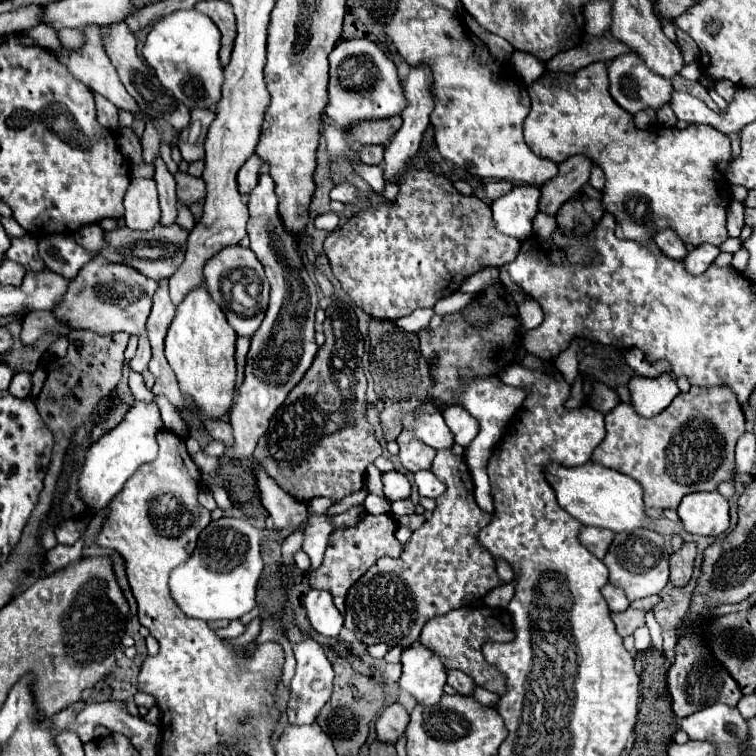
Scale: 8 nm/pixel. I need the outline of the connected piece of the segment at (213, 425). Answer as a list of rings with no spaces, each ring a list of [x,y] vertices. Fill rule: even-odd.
[[[217,419],[217,421],[211,421],[211,423],[205,423],[209,435],[215,439],[215,441],[223,441],[225,447],[233,447],[233,431],[231,431],[231,425],[229,421],[225,419]]]

